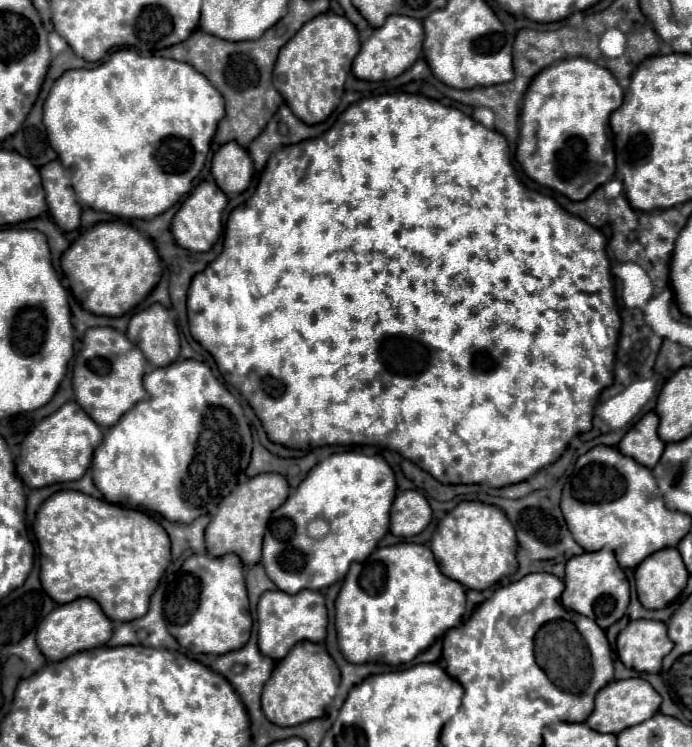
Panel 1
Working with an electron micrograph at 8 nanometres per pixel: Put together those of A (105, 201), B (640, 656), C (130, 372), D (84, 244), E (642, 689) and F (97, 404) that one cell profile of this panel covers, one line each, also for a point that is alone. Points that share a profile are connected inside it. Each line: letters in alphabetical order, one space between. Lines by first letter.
A
B
C F
D
E

